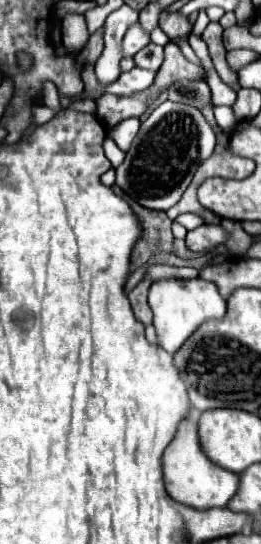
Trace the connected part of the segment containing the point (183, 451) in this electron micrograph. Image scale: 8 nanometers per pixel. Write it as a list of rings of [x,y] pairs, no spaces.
[[[191,410],[191,416],[179,426],[179,432],[175,440],[167,446],[167,452],[163,454],[163,472],[165,472],[165,488],[171,498],[175,498],[181,504],[187,504],[195,510],[209,510],[209,508],[225,508],[229,500],[239,490],[239,476],[235,472],[223,470],[221,466],[213,464],[203,450],[199,448],[197,438],[197,418],[201,412]]]

